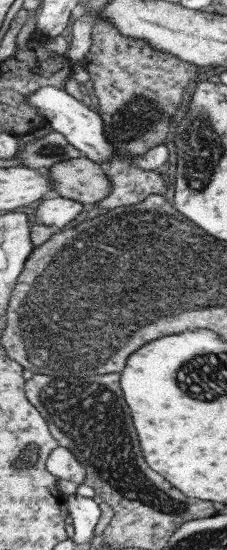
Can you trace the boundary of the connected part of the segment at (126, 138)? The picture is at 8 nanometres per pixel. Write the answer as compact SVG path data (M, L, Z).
M99 20L92 29L92 46L85 55L85 68L94 82L94 93L99 98L99 113L106 125L106 134L118 155L107 168L113 193L97 205L113 210L143 203L151 195L165 195L161 177L145 171L134 159L147 153L167 137L171 117L177 113L183 89L194 79L195 64L184 62L174 55L151 47L145 40L123 35L107 20Z

